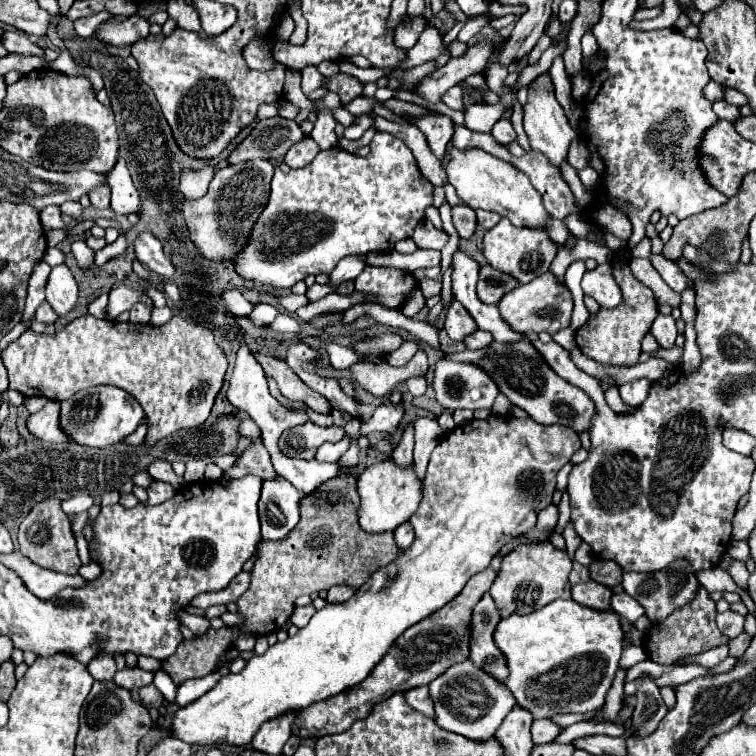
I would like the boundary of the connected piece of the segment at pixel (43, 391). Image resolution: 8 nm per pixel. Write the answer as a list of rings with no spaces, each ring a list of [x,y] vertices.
[[[86,314],[70,322],[58,334],[36,334],[32,330],[26,330],[18,340],[8,344],[8,348],[2,352],[2,358],[8,370],[10,388],[22,392],[24,396],[46,396],[62,402],[74,396],[76,390],[92,388],[98,384],[114,384],[128,390],[140,402],[146,414],[148,434],[144,438],[144,446],[148,448],[168,434],[202,426],[224,384],[224,374],[228,368],[228,358],[216,344],[212,330],[206,326],[190,324],[182,316],[174,316],[164,326],[152,328],[150,324],[124,324],[116,320],[100,320]]]

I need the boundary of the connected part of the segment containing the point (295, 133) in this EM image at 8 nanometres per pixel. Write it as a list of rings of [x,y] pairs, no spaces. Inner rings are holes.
[[[274,116],[256,122],[252,134],[246,140],[242,140],[226,160],[228,164],[238,164],[256,158],[280,160],[300,140],[304,140],[304,132],[294,120]]]

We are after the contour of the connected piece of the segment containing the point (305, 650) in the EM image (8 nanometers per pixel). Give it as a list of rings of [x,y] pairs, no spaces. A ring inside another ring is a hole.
[[[490,416],[488,420],[472,420],[456,426],[440,440],[430,456],[424,496],[420,508],[410,518],[416,538],[400,560],[392,568],[384,568],[384,572],[374,572],[350,600],[342,604],[328,602],[296,636],[290,636],[286,642],[276,642],[264,656],[252,656],[240,674],[224,674],[208,694],[174,714],[174,736],[188,744],[228,742],[244,746],[266,720],[290,710],[302,710],[312,702],[326,700],[360,684],[404,630],[446,606],[476,572],[488,568],[504,544],[536,526],[538,512],[552,504],[558,470],[570,462],[578,448],[580,438],[572,428],[542,426],[532,418]]]

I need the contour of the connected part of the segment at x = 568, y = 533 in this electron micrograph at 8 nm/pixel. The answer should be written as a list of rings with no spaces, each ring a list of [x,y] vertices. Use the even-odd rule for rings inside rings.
[[[568,522],[568,526],[564,528],[562,536],[564,536],[564,540],[566,540],[566,552],[568,552],[568,556],[574,560],[574,552],[576,552],[578,546],[582,544],[582,538],[580,538],[578,532],[574,530],[574,522]]]

